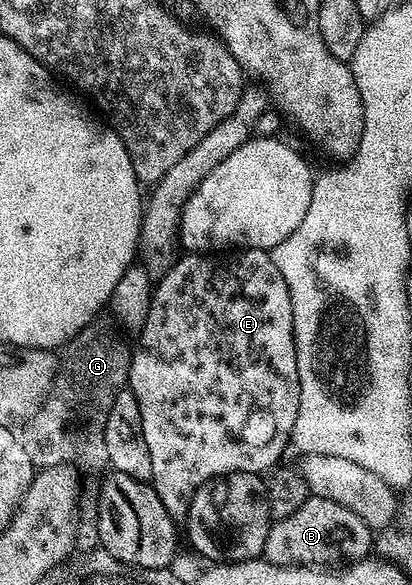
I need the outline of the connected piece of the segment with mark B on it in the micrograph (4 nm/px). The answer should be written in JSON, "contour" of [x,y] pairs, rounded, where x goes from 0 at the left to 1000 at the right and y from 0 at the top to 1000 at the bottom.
{"contour":[[[757,846],[684,891],[663,891],[643,923],[641,957],[684,969],[799,969],[806,959],[864,962],[900,938],[900,906],[893,897],[840,868]]]}

